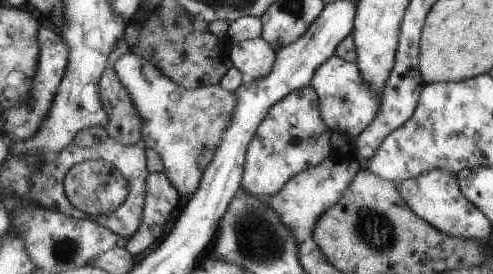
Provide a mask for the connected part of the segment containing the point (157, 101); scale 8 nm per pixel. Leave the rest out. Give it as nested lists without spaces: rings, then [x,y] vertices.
[[[134,53],[123,54],[113,66],[124,88],[131,96],[135,108],[140,113],[143,128],[142,143],[146,149],[155,150],[162,158],[164,171],[178,192],[194,194],[199,187],[206,167],[212,162],[216,149],[221,143],[222,135],[231,121],[236,102],[234,91],[227,91],[220,84],[204,85],[197,89],[185,89],[170,80],[160,69],[153,67],[150,62]]]

